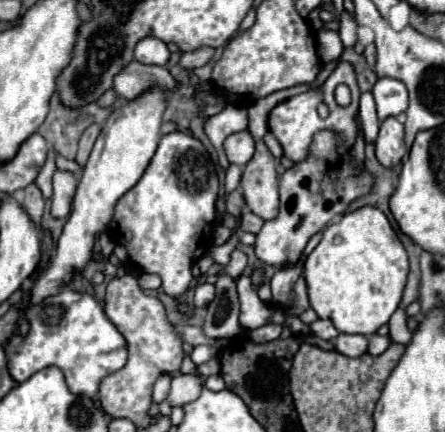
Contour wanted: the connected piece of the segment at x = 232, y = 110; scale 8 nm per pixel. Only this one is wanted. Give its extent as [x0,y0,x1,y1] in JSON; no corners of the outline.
[206,105,248,169]

